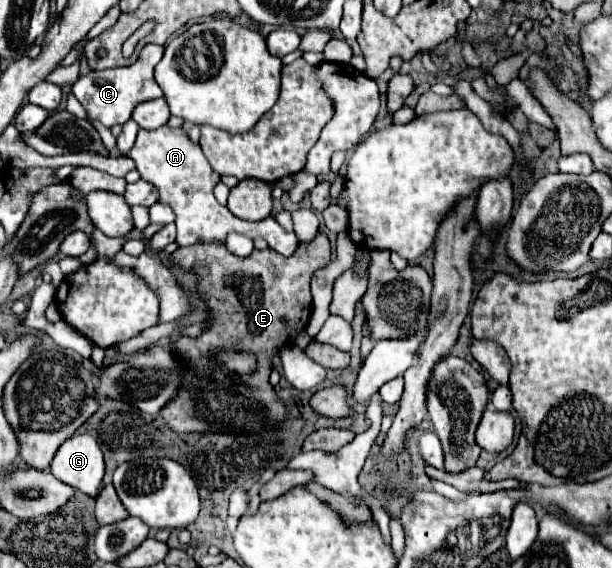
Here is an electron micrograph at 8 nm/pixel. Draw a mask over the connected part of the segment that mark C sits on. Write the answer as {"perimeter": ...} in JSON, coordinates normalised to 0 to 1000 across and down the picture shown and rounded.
{"perimeter":[[[239,77],[225,99],[225,106],[216,116],[206,120],[183,120],[167,127],[144,127],[141,134],[131,134],[118,148],[118,165],[127,173],[127,180],[137,187],[147,211],[170,218],[173,225],[183,225],[190,218],[203,218],[212,211],[212,201],[222,183],[265,173],[265,158],[258,155],[252,141],[252,116],[265,106],[268,81]]]}

